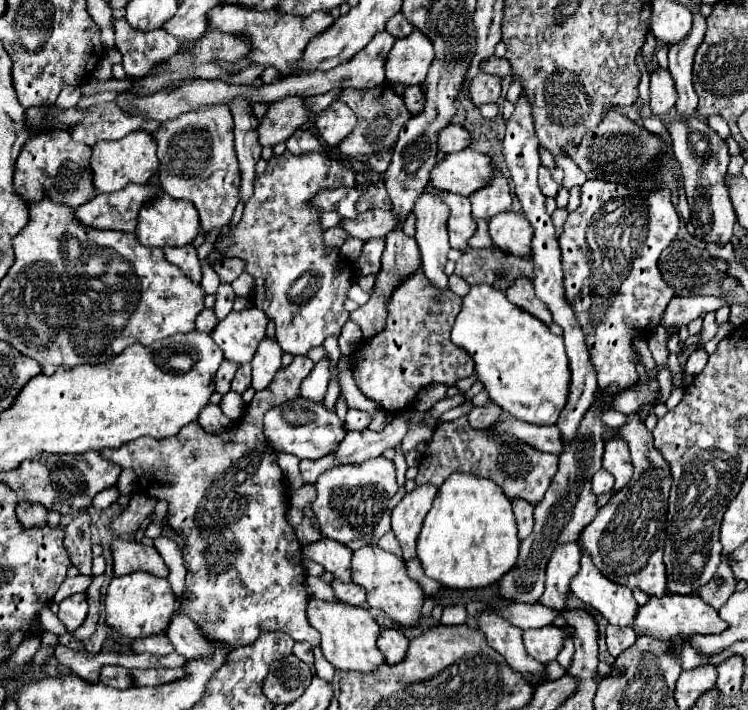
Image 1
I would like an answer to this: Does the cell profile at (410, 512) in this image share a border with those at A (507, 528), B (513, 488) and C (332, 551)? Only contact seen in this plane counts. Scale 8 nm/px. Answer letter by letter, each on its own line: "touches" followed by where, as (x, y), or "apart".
A: touches (422, 523)
B: touches (428, 483)
C: apart

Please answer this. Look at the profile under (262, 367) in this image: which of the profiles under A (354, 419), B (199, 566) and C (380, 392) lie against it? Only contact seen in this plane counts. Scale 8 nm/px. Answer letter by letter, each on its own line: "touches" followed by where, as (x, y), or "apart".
A: apart
B: touches (271, 382)
C: apart

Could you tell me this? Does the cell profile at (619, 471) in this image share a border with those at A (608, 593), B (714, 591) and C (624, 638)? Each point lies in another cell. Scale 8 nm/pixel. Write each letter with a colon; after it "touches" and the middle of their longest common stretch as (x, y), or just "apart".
A: apart
B: apart
C: apart

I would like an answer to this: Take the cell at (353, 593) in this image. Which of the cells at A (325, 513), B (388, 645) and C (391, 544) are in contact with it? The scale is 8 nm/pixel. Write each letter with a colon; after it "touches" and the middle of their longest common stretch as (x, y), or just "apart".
A: apart
B: apart
C: apart

